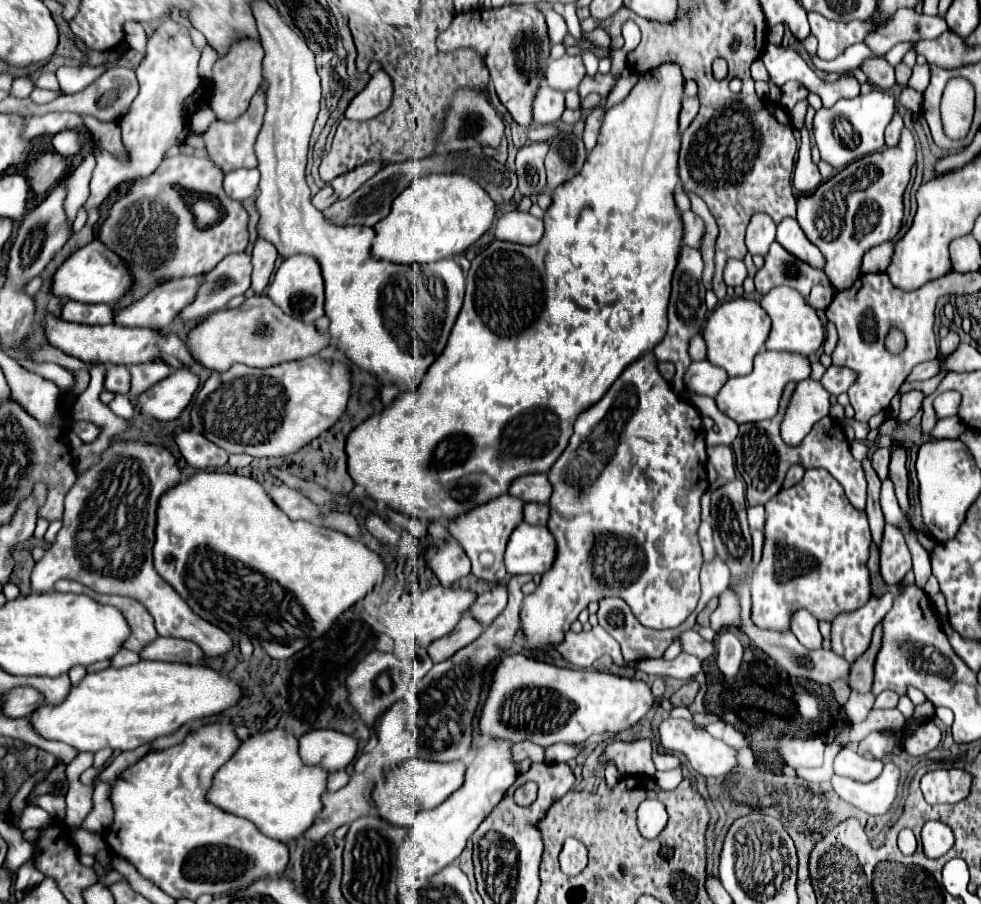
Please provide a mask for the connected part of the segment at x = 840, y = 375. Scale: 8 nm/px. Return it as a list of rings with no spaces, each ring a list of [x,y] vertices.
[[[830,366],[830,368],[826,368],[826,372],[824,372],[820,382],[830,394],[838,396],[838,394],[846,392],[850,388],[850,382],[854,382],[854,380],[856,380],[856,374],[850,368]]]

